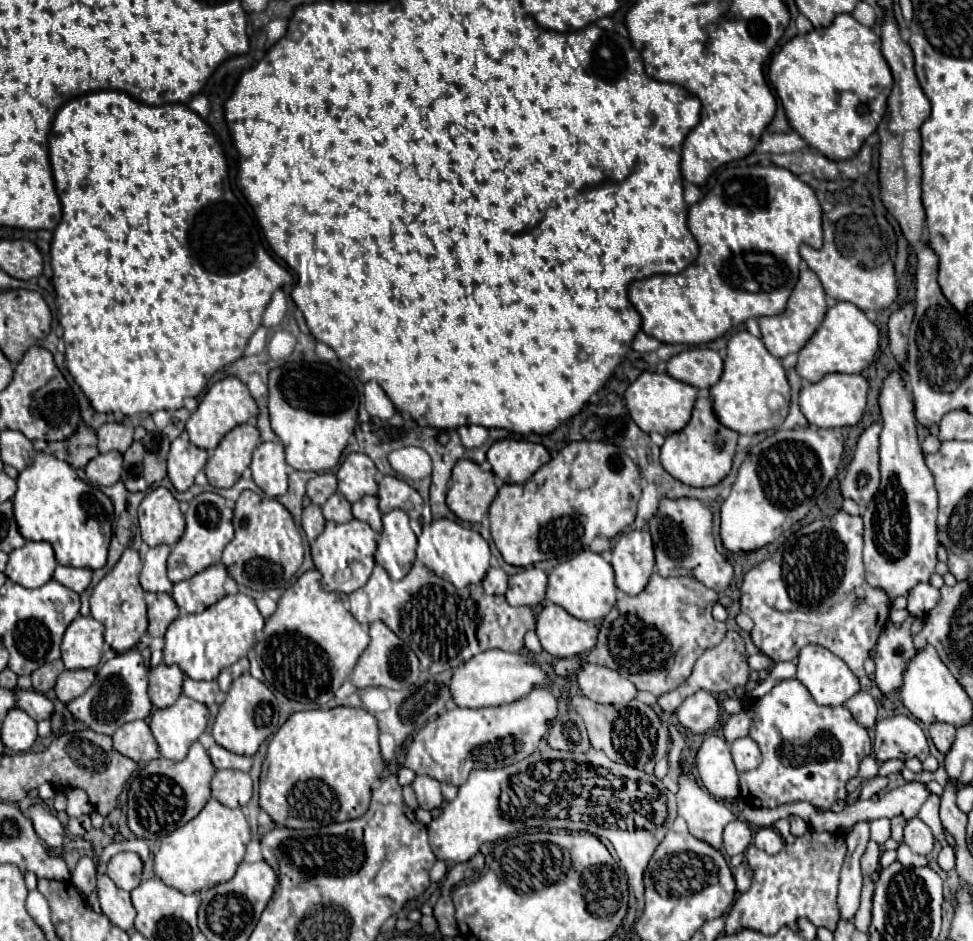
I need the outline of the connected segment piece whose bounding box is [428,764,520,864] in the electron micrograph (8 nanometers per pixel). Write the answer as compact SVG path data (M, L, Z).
M514 764L500 770L472 770L470 772L468 782L460 786L458 796L452 802L448 802L442 808L440 816L436 816L428 824L430 846L440 860L448 864L468 862L484 842L502 840L516 832L516 826L508 822L500 812L500 792L508 788L508 778L516 770L520 772L520 766L516 768Z

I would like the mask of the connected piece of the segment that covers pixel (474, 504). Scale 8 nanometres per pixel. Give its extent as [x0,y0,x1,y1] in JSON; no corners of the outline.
[446,460,496,522]

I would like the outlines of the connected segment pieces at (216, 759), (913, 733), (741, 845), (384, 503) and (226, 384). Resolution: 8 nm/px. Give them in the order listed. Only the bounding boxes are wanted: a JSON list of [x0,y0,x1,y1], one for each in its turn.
[[208,744,252,772],[874,716,928,762],[724,820,752,856],[378,476,422,514],[186,376,258,450]]

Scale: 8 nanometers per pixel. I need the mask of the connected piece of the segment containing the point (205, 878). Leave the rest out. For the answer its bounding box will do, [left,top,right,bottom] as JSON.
[154,798,250,894]

